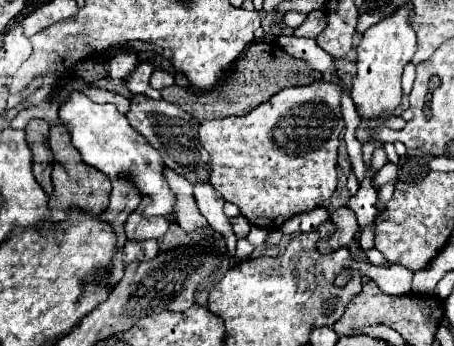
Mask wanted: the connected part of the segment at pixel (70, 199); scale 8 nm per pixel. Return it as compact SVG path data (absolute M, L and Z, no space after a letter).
M53 125L49 131L49 147L53 151L53 195L49 197L49 219L51 221L63 221L65 213L73 207L89 213L91 217L101 215L109 205L109 193L111 193L111 181L91 165L87 165L79 151L73 147L69 139L69 131L65 125Z

